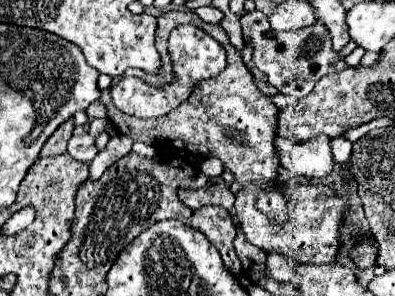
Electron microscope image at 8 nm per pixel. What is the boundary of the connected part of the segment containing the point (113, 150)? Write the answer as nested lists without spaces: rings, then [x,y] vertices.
[[[114,135],[114,137],[110,137],[110,141],[108,141],[108,145],[94,157],[94,161],[92,161],[92,165],[90,165],[90,179],[94,181],[94,179],[100,179],[102,177],[102,173],[110,167],[110,165],[114,165],[118,159],[122,159],[124,155],[128,155],[130,153],[130,149],[132,149],[132,139],[130,137],[126,137],[126,135]]]

